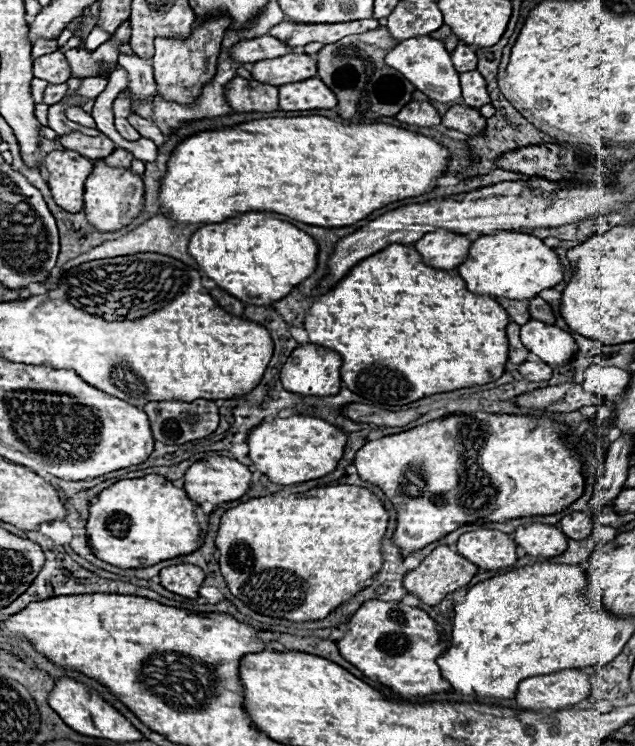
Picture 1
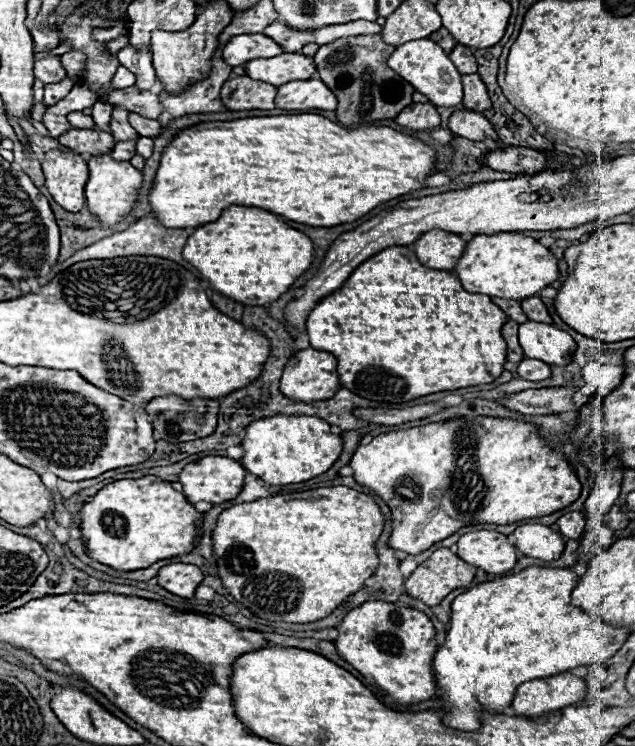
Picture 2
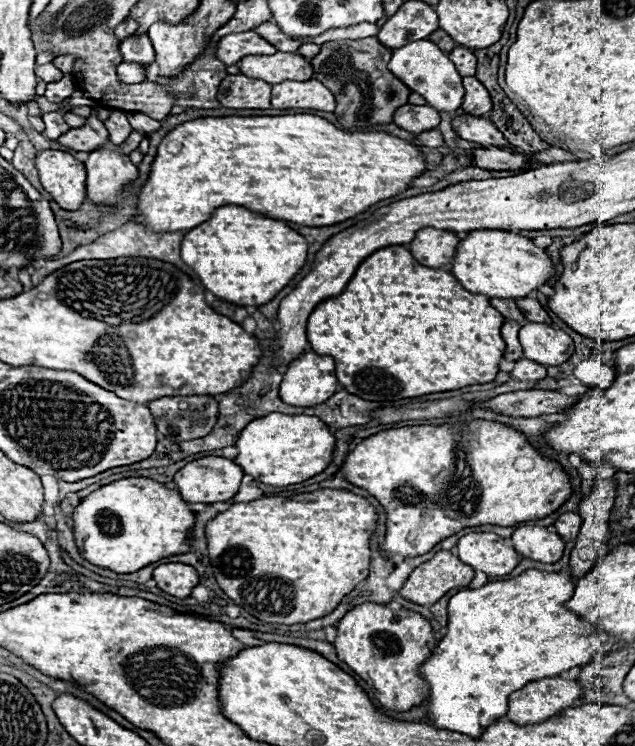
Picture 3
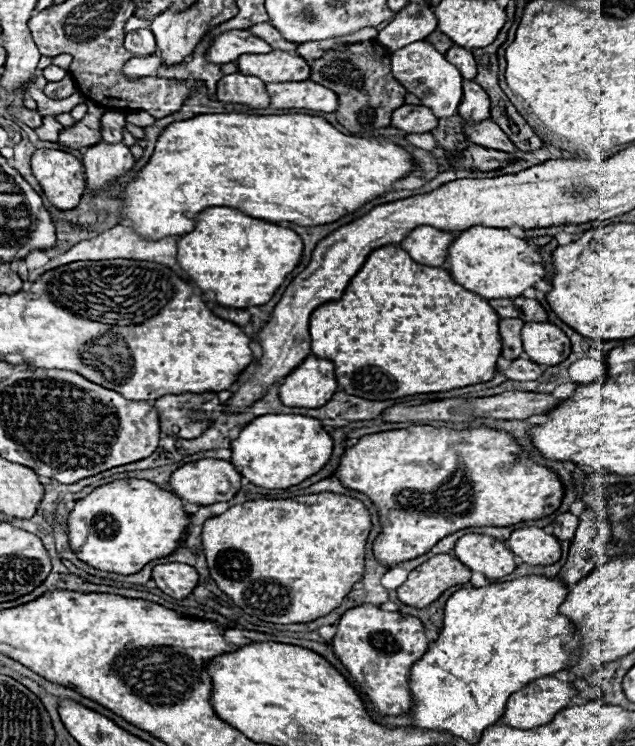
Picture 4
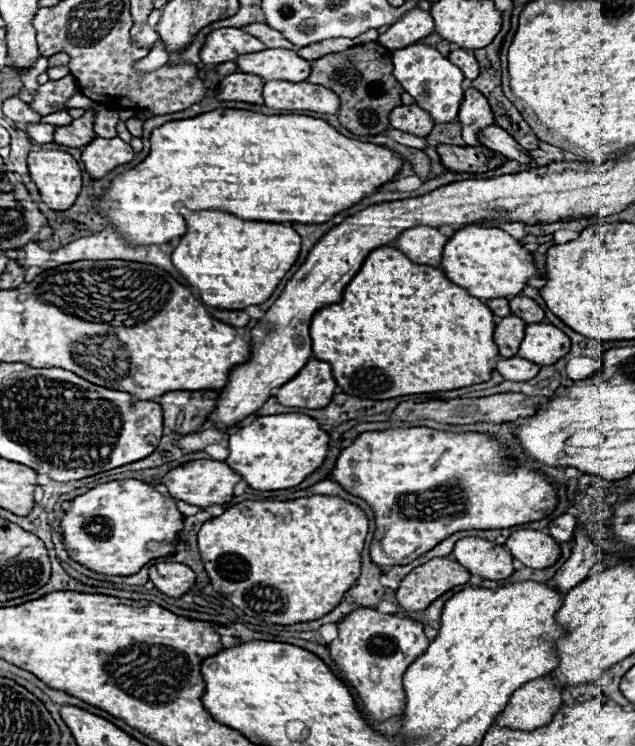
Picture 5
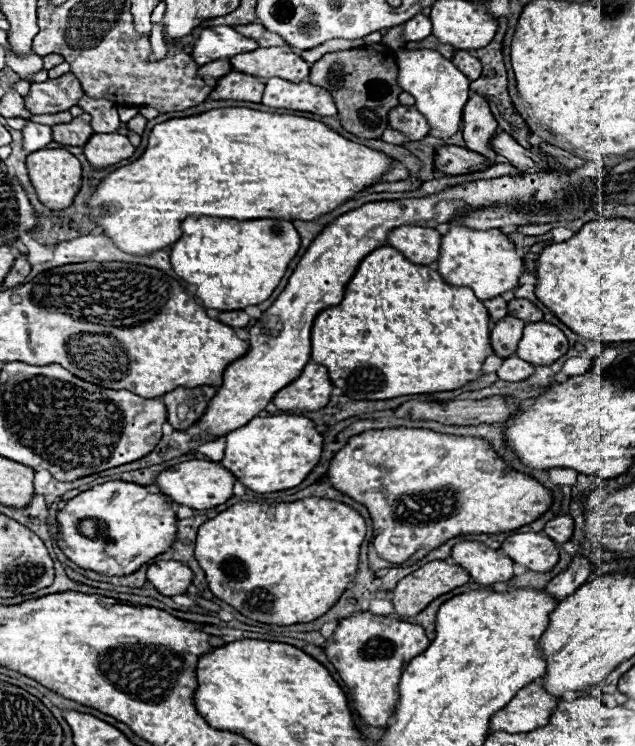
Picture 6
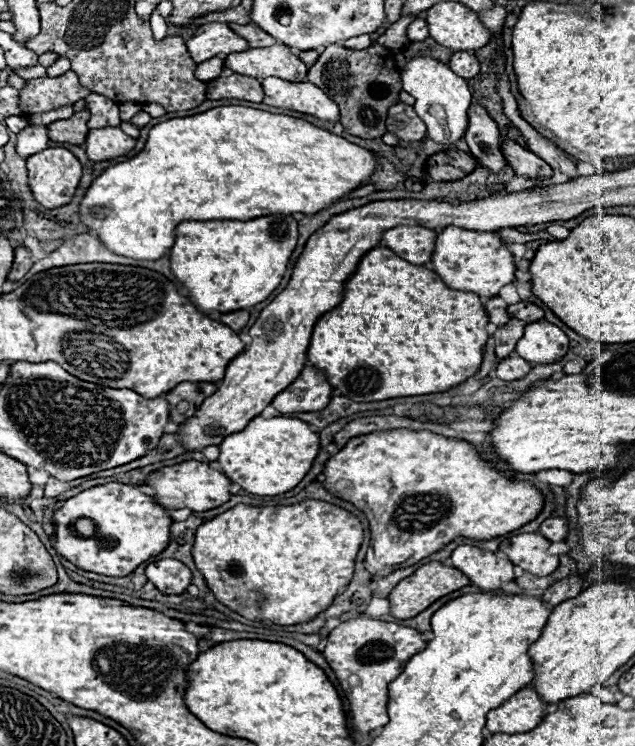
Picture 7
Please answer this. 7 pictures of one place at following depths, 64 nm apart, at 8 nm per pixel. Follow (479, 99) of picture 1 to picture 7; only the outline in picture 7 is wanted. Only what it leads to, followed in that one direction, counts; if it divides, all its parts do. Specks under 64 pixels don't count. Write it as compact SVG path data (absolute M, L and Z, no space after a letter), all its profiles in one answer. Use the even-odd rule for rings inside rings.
M478 102L470 104L470 126L466 128L464 140L468 142L470 152L478 158L480 166L492 172L500 172L506 168L508 162L500 150L498 124Z

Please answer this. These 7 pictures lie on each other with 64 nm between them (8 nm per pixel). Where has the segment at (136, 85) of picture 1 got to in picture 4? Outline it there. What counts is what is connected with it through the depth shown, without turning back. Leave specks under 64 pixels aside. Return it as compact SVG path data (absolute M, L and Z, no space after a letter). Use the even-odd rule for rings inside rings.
M140 28L136 32L126 34L124 48L130 50L130 54L134 58L146 58L146 56L152 56L156 52L156 40L148 28Z

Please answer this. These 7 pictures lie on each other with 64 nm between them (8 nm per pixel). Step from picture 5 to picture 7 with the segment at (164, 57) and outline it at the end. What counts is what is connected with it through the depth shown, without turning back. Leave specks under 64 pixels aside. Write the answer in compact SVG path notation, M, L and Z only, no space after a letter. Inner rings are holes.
M156 10L150 16L150 26L152 26L152 32L154 32L154 40L162 40L168 34L168 24Z

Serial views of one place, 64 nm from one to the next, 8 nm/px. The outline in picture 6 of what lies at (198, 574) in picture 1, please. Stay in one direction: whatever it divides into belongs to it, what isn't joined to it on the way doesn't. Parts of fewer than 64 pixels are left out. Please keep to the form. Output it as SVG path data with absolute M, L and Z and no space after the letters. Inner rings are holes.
M164 560L148 568L148 582L152 582L156 590L164 596L186 594L192 580L194 580L192 570L176 560Z

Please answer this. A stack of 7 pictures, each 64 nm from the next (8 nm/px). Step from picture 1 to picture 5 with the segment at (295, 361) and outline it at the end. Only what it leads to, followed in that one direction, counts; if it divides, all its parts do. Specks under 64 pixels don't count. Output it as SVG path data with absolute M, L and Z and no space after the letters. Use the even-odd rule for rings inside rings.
M310 358L308 364L276 392L276 398L282 406L296 408L322 408L334 396L336 380L332 378L332 366Z

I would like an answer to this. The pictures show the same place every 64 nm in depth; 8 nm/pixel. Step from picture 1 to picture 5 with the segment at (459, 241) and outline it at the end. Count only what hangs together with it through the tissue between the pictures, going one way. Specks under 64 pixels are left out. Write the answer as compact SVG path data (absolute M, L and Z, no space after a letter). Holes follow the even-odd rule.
M416 226L400 234L394 246L404 252L416 264L438 266L442 262L442 252L448 242L448 236L440 234L430 226Z

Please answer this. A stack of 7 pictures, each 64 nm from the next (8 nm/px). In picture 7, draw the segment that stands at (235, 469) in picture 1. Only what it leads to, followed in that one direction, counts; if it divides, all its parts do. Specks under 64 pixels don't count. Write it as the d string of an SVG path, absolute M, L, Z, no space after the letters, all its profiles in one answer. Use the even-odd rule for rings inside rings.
M192 460L192 462L182 462L176 466L166 466L154 474L150 474L146 484L156 488L154 498L158 500L158 504L162 504L168 510L190 508L192 512L206 512L206 510L218 508L220 504L228 502L232 482L230 482L230 478L224 476L224 472L214 470L204 462Z

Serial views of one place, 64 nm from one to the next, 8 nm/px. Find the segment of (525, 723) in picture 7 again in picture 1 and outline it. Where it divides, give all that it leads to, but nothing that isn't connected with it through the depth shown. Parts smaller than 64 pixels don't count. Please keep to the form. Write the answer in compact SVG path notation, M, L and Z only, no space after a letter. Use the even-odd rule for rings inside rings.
M572 668L522 680L516 692L516 702L518 708L530 712L560 710L588 700L590 692L590 676Z

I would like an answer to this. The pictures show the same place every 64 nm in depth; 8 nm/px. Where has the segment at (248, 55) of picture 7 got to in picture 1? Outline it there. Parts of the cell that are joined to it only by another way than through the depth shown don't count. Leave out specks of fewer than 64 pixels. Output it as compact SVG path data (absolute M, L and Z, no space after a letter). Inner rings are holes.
M286 54L274 60L262 60L252 66L252 78L262 84L292 84L316 76L316 62L308 54Z

